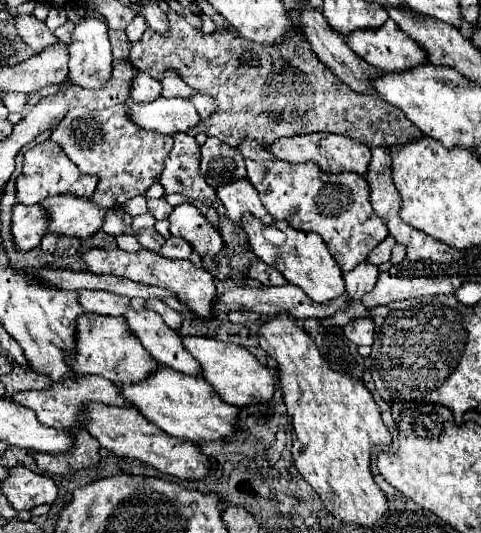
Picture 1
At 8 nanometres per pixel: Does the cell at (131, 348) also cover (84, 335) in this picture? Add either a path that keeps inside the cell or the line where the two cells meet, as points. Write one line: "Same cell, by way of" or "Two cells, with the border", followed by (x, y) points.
Same cell, by way of (108, 333), (96, 339)

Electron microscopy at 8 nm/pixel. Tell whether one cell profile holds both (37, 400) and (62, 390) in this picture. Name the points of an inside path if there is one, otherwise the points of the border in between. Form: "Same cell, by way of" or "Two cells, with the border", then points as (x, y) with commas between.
Same cell, by way of (48, 393)

